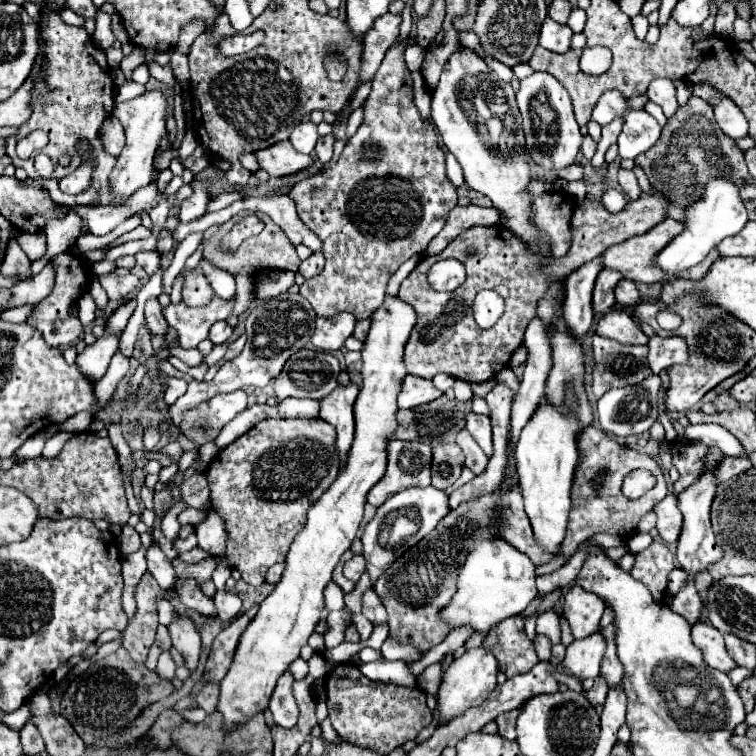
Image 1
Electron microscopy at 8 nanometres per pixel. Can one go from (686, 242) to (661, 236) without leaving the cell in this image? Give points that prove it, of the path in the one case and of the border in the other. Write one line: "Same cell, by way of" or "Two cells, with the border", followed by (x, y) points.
Two cells, with the border (658, 256), (662, 250), (666, 249), (666, 246), (670, 245), (670, 242), (674, 241), (674, 238), (678, 237), (678, 234), (685, 230), (683, 222)

